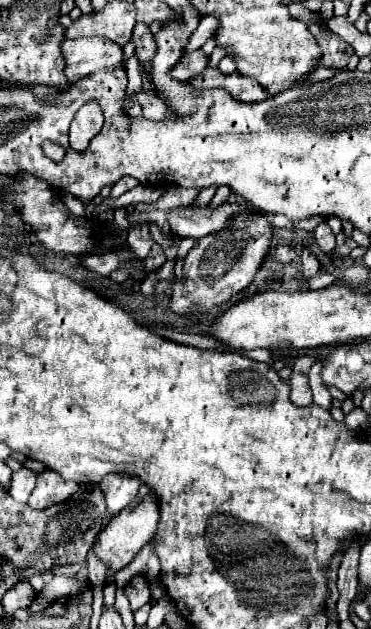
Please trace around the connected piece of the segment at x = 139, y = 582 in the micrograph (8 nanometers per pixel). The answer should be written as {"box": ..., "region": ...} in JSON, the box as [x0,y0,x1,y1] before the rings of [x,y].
{"box":[125,572,151,610],"region":[[[143,572],[133,574],[133,578],[129,580],[129,584],[125,586],[125,596],[131,602],[131,610],[139,610],[141,606],[145,606],[151,600],[151,592],[149,592],[149,580],[145,578]]]}

